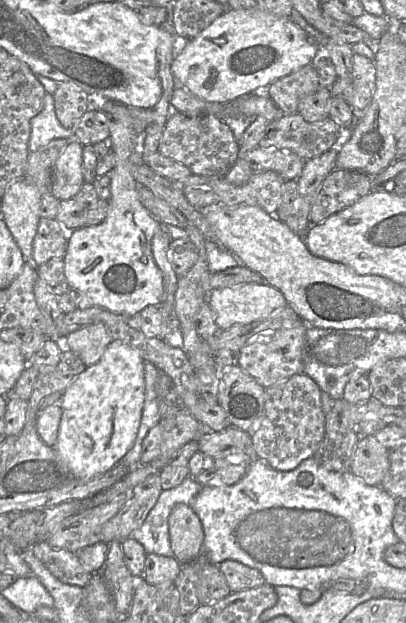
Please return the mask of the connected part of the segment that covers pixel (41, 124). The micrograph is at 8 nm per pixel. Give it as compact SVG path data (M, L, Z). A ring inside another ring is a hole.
M46 93L42 111L31 121L28 143L30 153L36 152L55 139L74 139L74 130L64 128L56 117L53 95Z

